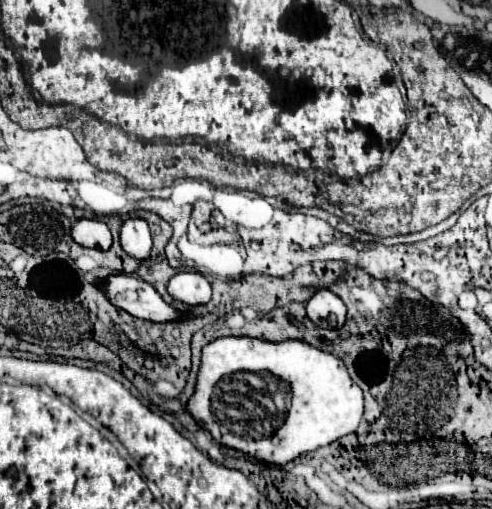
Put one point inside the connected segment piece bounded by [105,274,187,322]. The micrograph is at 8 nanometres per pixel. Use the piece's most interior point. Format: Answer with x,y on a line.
137,297

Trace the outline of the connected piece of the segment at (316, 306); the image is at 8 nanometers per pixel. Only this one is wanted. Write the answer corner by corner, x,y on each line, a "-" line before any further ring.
319,288
307,302
307,316
323,328
337,328
345,322
347,308
329,288

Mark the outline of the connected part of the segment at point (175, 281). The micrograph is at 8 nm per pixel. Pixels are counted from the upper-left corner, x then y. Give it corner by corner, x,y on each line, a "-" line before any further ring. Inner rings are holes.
183,270
177,272
169,284
167,284
167,292
175,298
181,300
189,306
197,306
197,304
205,304
211,300
211,284
209,280
197,272
197,270

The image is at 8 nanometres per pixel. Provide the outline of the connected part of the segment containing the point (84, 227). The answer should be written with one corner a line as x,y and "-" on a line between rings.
81,218
73,224
71,236
77,244
87,248
99,248
107,250
111,246
111,232
109,226
95,218

